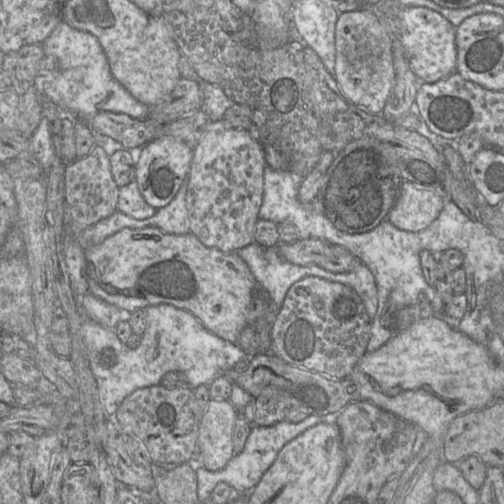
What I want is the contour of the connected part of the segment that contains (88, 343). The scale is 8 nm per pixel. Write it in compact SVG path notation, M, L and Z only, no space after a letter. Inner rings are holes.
M159 304L145 308L145 314L146 329L141 343L135 349L121 342L114 329L104 327L89 318L81 326L90 369L97 382L104 411L109 417L114 417L127 396L137 389L159 385L167 372L184 372L191 388L195 390L200 385L210 386L216 378L234 368L237 362L250 358L237 344L208 331L186 310L170 304ZM105 347L112 347L117 353L114 365L100 361Z

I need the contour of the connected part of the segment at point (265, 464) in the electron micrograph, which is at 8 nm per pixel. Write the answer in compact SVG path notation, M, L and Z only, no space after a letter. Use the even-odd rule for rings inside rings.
M309 415L299 423L292 423L286 420L275 423L272 426L253 425L245 446L241 453L236 454L228 464L219 471L209 471L200 464L196 464L197 495L200 502L210 498L211 493L219 482L225 482L232 486L237 495L249 494L257 486L264 473L275 461L280 450L290 441L302 434L308 428L324 421L318 415Z

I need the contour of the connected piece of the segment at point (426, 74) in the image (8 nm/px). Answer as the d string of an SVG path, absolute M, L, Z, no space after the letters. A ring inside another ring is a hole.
M403 7L399 14L400 41L412 71L421 82L435 83L456 72L456 27L425 7Z

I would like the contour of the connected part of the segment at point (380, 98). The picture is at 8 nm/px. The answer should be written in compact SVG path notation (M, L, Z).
M369 9L340 13L335 28L335 80L354 105L381 114L394 86L392 41Z

